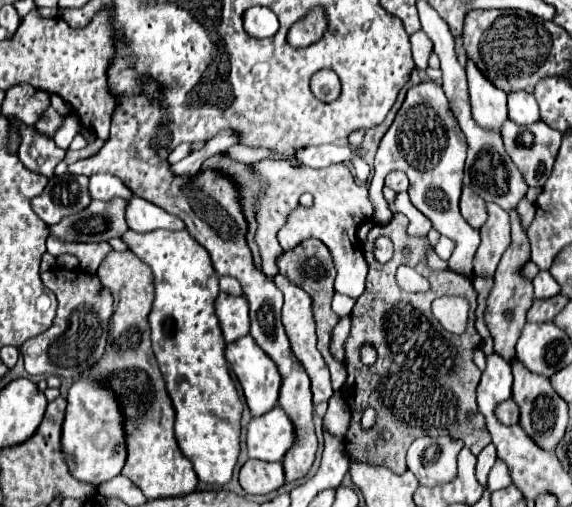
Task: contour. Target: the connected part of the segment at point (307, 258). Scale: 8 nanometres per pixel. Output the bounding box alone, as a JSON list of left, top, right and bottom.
[279,240,347,390]

